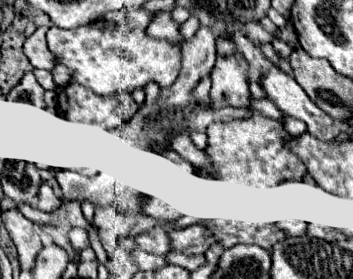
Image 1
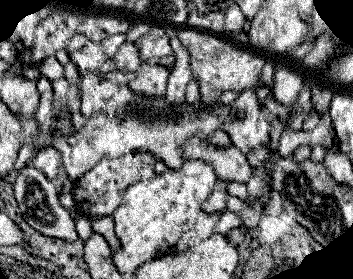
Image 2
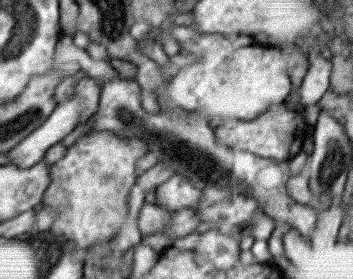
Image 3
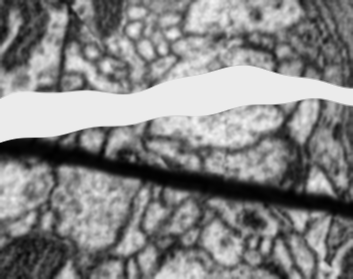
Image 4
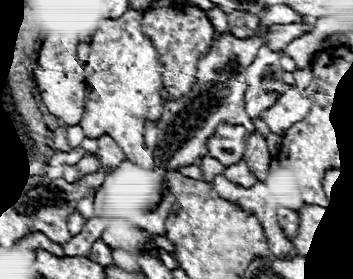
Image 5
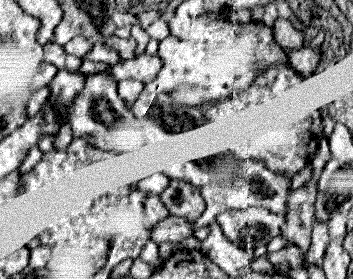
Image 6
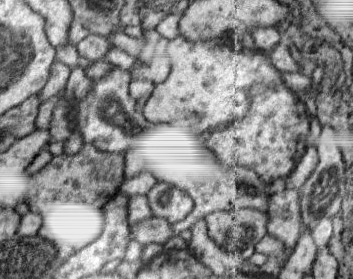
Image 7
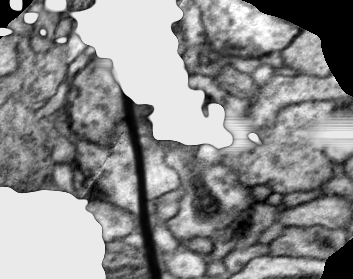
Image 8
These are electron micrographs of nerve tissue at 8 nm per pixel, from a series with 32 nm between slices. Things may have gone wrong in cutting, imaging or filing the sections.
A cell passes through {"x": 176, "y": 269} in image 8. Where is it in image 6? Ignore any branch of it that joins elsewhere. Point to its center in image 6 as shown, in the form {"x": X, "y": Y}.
{"x": 79, "y": 47}

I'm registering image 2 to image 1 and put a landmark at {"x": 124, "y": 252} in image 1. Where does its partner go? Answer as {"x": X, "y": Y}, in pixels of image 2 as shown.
{"x": 93, "y": 68}

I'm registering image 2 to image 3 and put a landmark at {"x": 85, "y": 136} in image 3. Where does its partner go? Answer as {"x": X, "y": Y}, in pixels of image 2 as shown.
{"x": 261, "y": 71}

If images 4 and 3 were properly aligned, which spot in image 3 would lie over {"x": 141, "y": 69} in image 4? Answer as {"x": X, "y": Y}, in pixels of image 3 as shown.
{"x": 148, "y": 70}

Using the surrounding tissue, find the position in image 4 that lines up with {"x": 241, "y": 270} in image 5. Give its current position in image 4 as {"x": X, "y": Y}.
{"x": 55, "y": 231}

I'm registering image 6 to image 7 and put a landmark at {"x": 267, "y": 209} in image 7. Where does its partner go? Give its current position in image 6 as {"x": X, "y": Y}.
{"x": 280, "y": 209}

